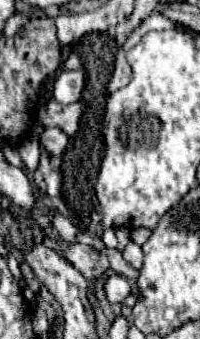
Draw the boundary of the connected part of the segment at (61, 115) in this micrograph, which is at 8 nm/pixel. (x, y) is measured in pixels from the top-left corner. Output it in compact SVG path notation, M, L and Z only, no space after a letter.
M49 100L45 108L39 110L39 122L49 128L49 126L61 126L69 136L75 136L79 130L79 118L83 112L83 102L73 102L73 104L57 104L55 100Z

